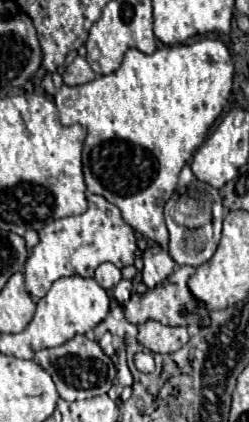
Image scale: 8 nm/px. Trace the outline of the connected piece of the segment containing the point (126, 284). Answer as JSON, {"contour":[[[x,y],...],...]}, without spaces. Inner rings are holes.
{"contour":[[[121,279],[121,281],[115,285],[113,295],[115,295],[115,299],[117,299],[121,305],[125,305],[125,303],[129,301],[129,295],[131,295],[131,281]],[[117,295],[119,295],[119,297],[117,297]]]}

